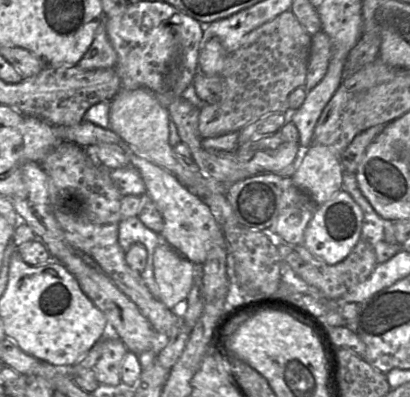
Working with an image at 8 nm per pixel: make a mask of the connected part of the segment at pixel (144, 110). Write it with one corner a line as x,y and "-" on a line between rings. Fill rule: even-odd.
145,88
121,90
109,105
109,129
119,135
135,152
172,174
197,196
198,179
203,179
202,172
197,168
184,167
174,156
169,145
169,122
168,108

